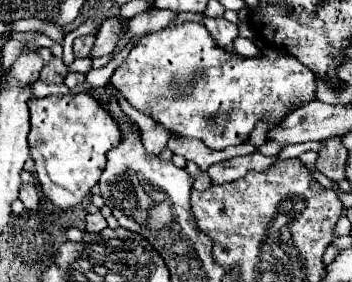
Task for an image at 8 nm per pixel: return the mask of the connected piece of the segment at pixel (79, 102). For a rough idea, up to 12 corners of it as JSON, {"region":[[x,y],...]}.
{"region":[[90,93],[32,99],[30,157],[44,197],[78,205],[118,123]]}

